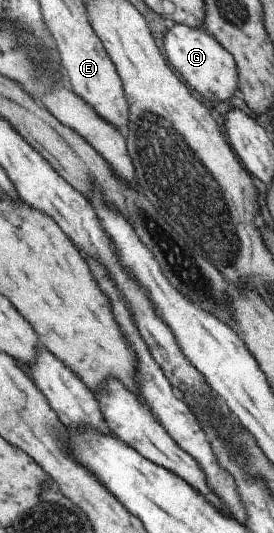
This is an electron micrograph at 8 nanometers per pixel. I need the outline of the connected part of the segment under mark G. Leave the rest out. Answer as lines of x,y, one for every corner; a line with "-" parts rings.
175,23
164,34
162,50
166,62
187,82
187,86
214,105
229,100
233,92
238,90
237,69
233,57
205,30

